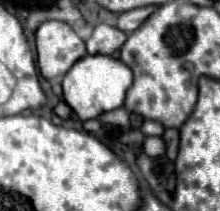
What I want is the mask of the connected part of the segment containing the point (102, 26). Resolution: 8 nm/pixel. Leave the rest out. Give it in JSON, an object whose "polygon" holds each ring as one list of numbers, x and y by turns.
{"polygon":[[99,23,93,29,91,37,87,39,87,53,91,53,91,55,95,55,95,53,115,55,119,51,119,47,125,43,125,39,127,39,127,35,121,29,113,27,109,23]]}

